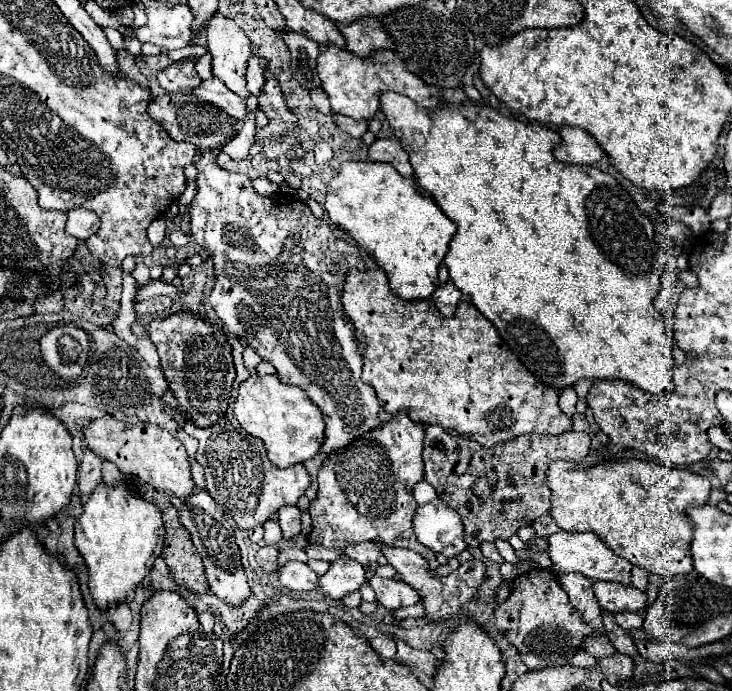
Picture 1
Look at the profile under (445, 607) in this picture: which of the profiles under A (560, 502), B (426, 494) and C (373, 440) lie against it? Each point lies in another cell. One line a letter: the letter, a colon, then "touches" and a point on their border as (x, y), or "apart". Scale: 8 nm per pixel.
A: apart
B: apart
C: touches (404, 548)

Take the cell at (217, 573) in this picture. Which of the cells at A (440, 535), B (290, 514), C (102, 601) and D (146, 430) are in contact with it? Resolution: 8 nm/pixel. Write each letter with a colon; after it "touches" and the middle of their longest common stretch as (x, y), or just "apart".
A: apart
B: apart
C: apart
D: touches (187, 496)

